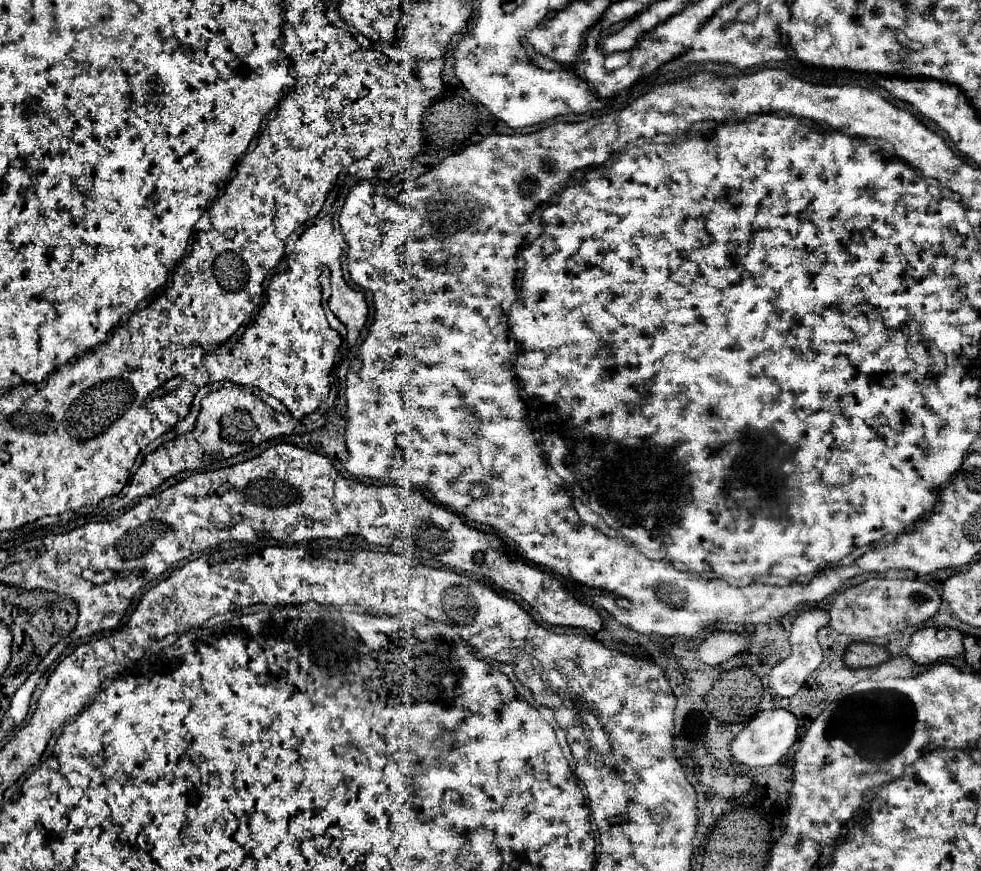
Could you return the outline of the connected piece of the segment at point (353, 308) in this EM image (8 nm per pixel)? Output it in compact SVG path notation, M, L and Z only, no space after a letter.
M339 256L327 264L331 272L331 298L329 298L329 310L347 326L347 340L355 344L355 340L361 334L361 328L367 322L367 302L365 294L359 290L353 290L343 280Z

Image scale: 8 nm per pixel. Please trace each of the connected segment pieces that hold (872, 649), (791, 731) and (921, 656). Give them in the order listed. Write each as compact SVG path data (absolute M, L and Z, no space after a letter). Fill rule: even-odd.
M853 642L847 646L845 652L845 664L849 668L869 668L869 666L879 666L885 660L889 660L889 652L881 646L875 644L865 644L865 642Z
M783 708L763 710L743 728L743 732L735 736L735 740L731 742L731 754L747 766L773 766L787 754L795 740L797 740L797 718L791 712Z
M921 628L909 644L907 656L917 664L933 664L941 658L955 658L963 654L963 634L953 628Z

